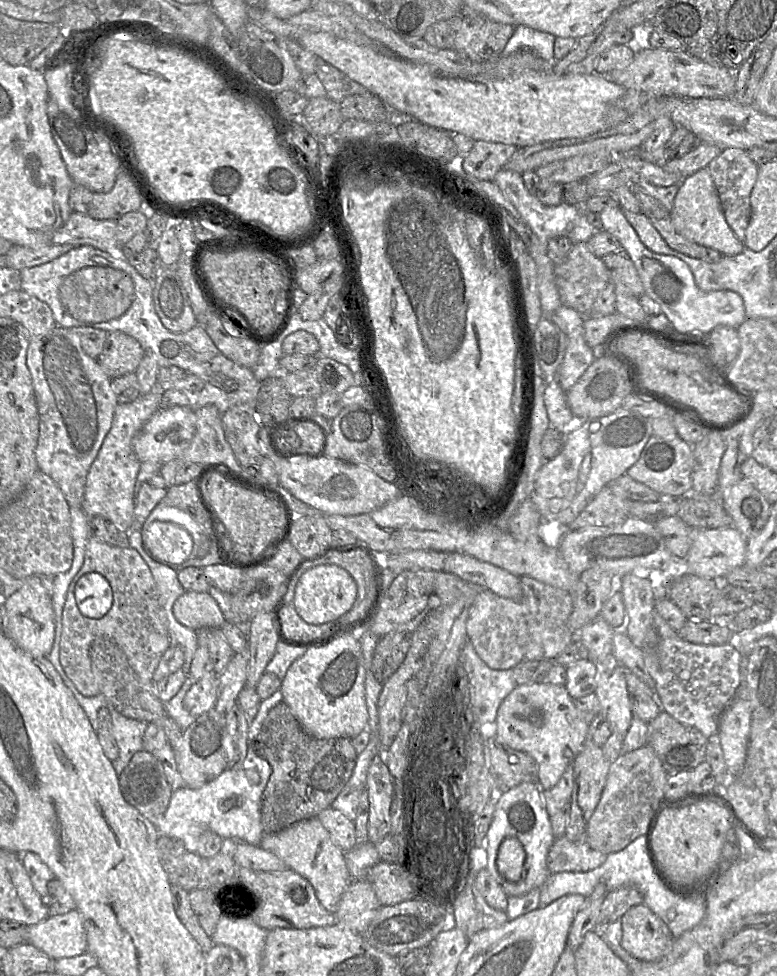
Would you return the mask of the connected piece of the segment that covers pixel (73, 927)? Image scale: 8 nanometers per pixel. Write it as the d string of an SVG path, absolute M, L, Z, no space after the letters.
M77 909L49 916L38 924L28 926L27 942L54 960L81 955L87 951L83 918Z

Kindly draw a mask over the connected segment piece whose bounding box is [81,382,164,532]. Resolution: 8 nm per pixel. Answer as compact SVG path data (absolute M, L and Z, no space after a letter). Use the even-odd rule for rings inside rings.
M156 382L149 393L140 394L133 402L117 405L114 411L111 428L105 436L97 457L93 461L87 474L81 509L89 517L101 516L109 520L120 531L128 532L134 517L135 483L141 462L134 453L133 439L140 432L144 424L159 409L159 403L163 392L160 383Z

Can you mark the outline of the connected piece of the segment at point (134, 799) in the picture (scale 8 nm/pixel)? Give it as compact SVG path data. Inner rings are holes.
M145 750L136 752L118 780L125 801L156 824L173 792L156 757Z

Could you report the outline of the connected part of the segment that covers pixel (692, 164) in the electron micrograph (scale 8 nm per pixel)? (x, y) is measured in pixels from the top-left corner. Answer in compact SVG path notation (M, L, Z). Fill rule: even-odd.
M705 142L679 159L667 161L662 168L668 173L680 174L683 179L693 175L700 169L707 167L722 149Z

